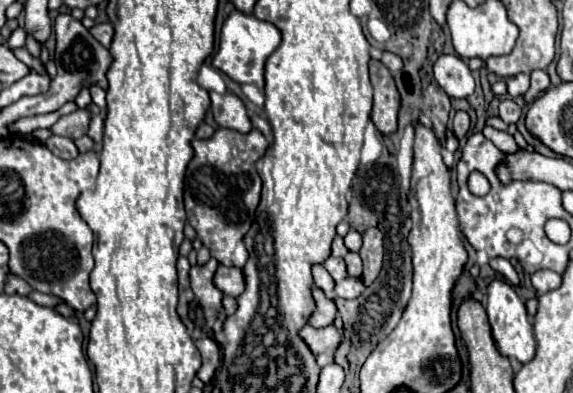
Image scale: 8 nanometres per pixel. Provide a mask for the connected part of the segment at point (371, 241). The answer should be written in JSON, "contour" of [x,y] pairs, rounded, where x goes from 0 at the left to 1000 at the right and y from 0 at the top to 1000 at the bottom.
{"contour":[[[647,578],[647,583],[634,588],[634,628],[630,628],[627,649],[634,659],[630,710],[637,715],[637,725],[647,725],[668,677],[668,593],[658,578]]]}

